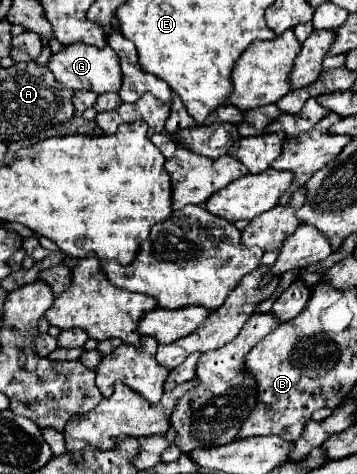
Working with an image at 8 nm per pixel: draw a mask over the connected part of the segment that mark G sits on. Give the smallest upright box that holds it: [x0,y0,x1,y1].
[48,43,122,93]

